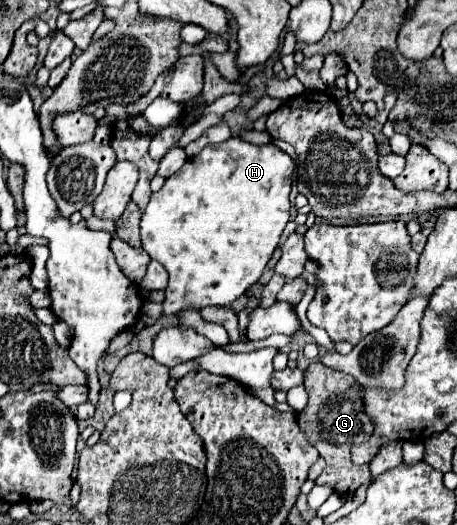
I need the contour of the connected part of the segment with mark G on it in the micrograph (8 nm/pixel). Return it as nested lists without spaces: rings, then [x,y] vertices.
[[[314,362],[308,366],[304,386],[308,390],[308,406],[298,416],[298,426],[326,460],[326,468],[316,478],[316,484],[326,484],[336,494],[352,496],[360,486],[372,482],[370,466],[356,466],[350,456],[352,444],[368,442],[374,430],[360,400],[360,386],[348,374],[336,372],[322,362]]]

